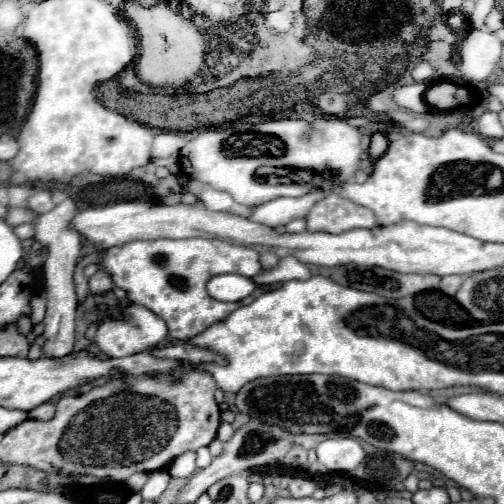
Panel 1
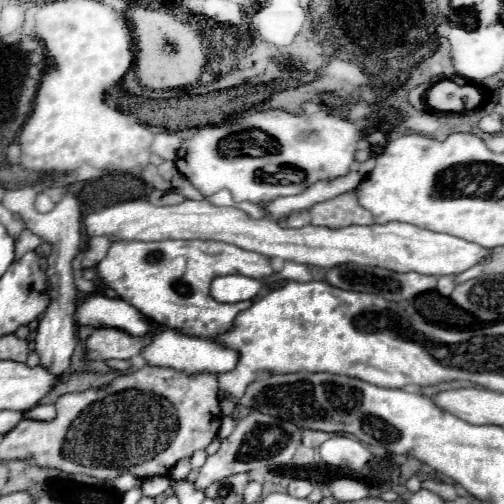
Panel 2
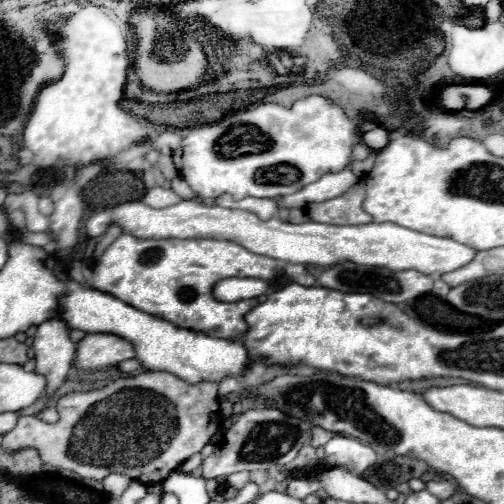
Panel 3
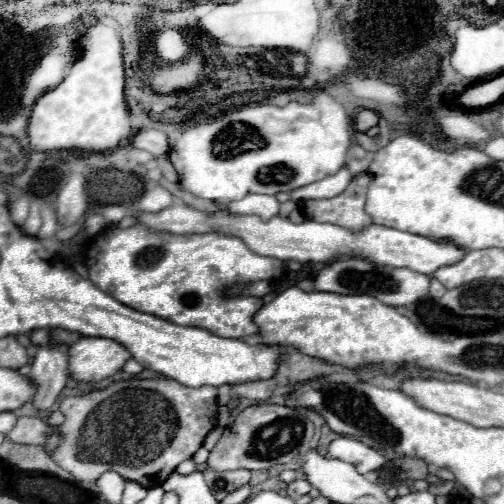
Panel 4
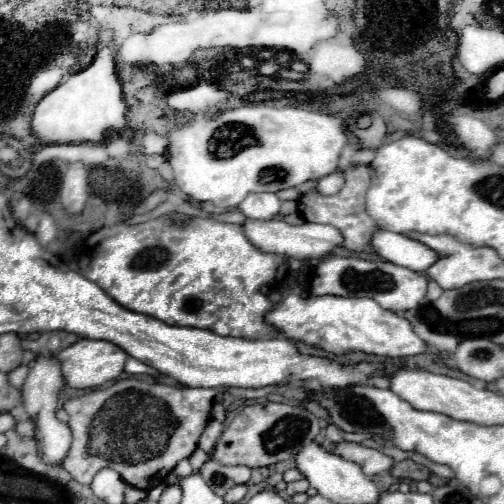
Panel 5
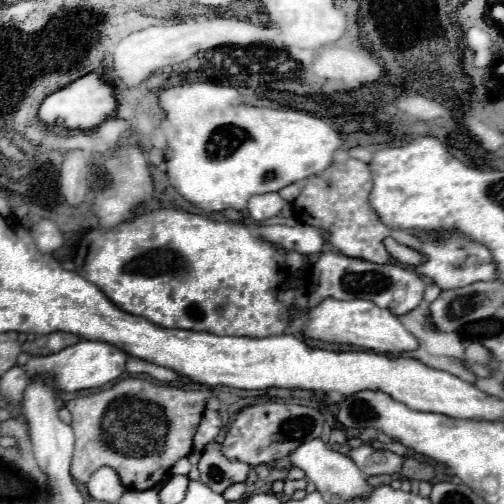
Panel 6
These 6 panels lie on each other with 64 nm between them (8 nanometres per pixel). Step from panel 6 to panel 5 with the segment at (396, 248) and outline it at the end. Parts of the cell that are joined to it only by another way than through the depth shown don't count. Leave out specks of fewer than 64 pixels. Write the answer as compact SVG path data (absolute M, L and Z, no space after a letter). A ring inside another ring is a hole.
M376 230L370 238L370 246L380 260L412 268L420 274L424 274L436 260L440 260L440 254L436 254L436 250L428 248L418 240L408 238L406 234L390 230Z

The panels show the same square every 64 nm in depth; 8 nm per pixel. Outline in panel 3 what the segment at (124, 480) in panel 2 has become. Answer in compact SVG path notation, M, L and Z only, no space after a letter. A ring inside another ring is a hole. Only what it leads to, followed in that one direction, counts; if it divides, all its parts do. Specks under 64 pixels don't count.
M112 474L112 476L106 476L106 478L102 480L104 490L106 490L112 498L120 498L122 492L128 488L130 482L132 482L132 480L130 480L128 476L124 476L124 474Z

